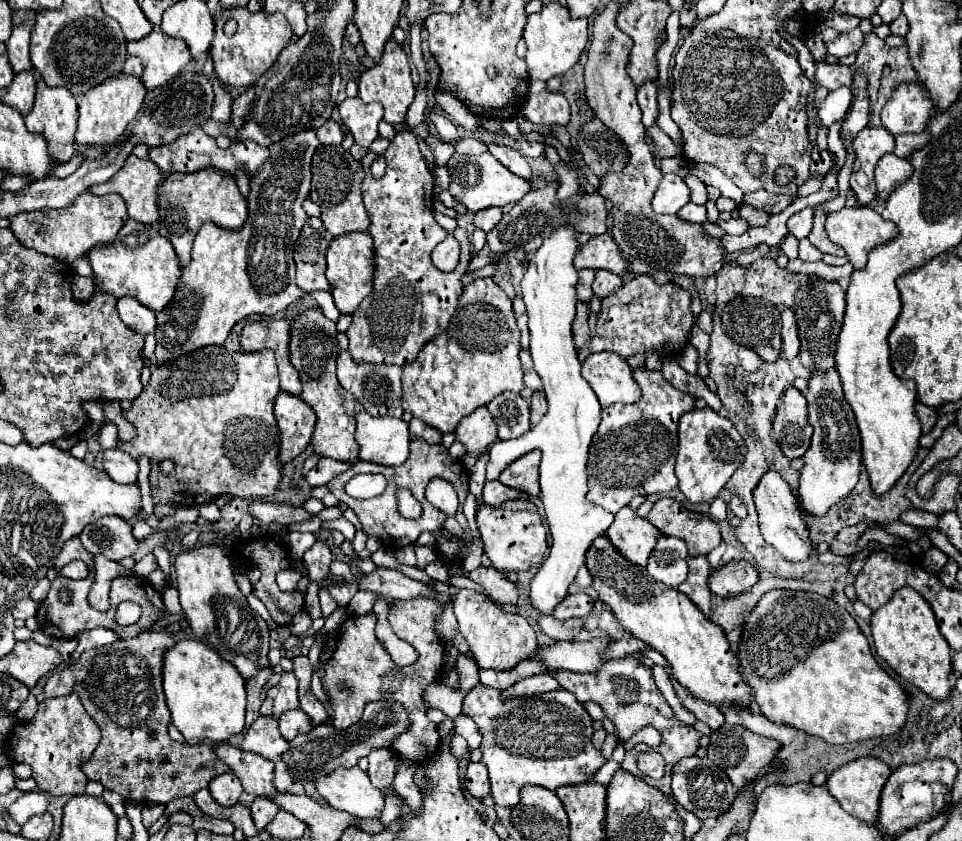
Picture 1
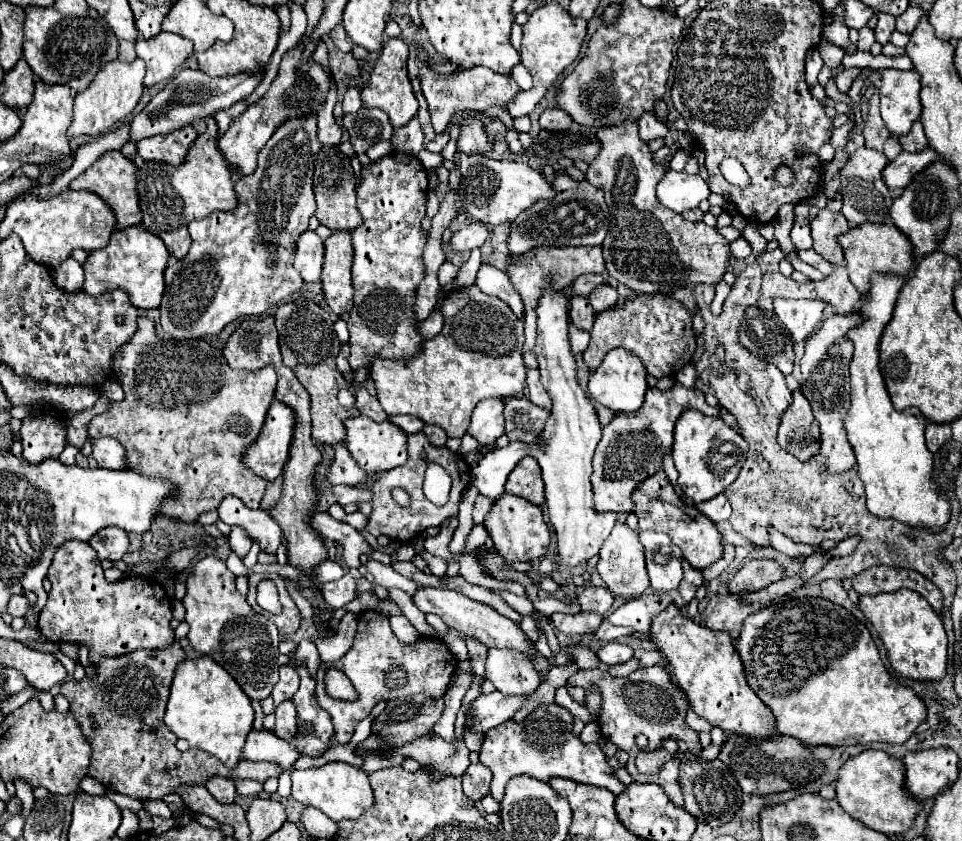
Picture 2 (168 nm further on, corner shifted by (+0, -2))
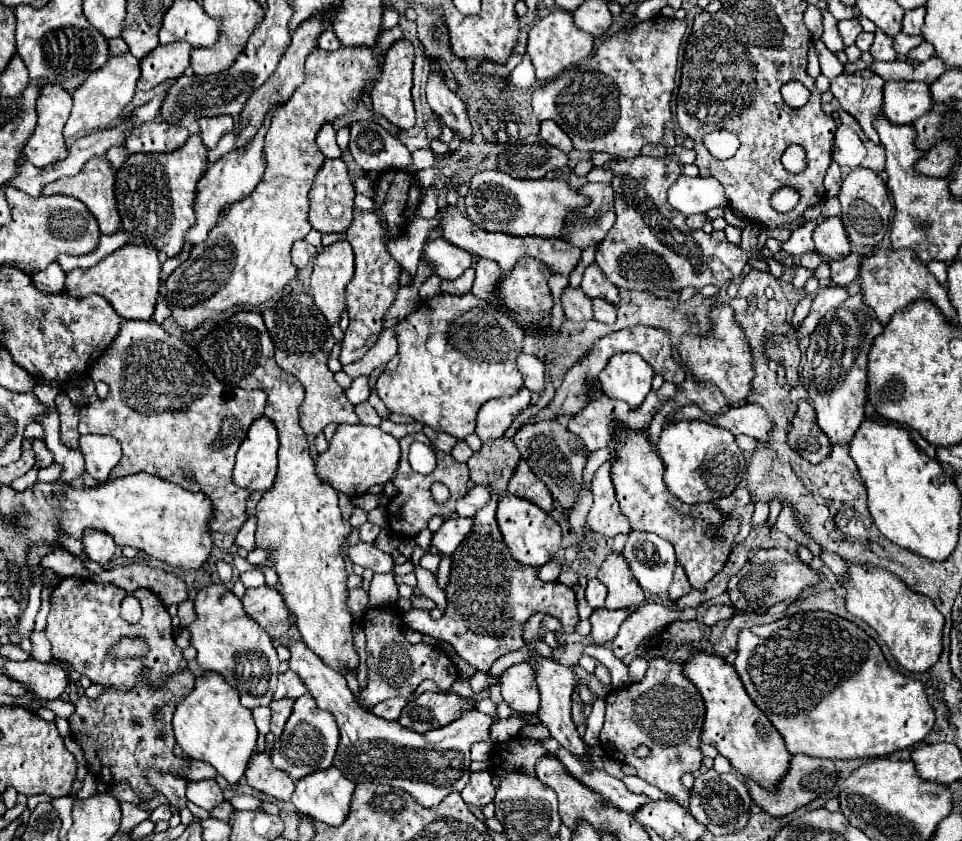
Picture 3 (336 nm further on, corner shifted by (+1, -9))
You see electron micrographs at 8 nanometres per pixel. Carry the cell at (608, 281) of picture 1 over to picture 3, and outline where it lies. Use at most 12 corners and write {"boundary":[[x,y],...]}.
{"boundary":[[592,299],[594,319],[606,325],[616,321],[616,305]]}

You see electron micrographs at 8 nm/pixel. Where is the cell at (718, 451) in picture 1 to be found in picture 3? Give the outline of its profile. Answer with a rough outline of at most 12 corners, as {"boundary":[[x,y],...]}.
{"boundary":[[704,421],[662,429],[668,489],[688,505],[728,497],[746,459]]}

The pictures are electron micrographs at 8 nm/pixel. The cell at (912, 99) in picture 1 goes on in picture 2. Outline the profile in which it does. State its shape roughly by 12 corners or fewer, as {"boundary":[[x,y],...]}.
{"boundary":[[881,70],[881,116],[893,136],[921,116],[917,72]]}

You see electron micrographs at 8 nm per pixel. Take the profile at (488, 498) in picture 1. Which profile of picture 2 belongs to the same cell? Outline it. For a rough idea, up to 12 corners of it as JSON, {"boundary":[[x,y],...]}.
{"boundary":[[483,496],[475,498],[473,524],[483,524],[493,502]]}

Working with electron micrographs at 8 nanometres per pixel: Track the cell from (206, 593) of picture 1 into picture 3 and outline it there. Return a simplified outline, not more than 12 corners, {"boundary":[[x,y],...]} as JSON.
{"boundary":[[210,583],[186,627],[204,671],[244,707],[270,705],[272,637],[226,587]]}

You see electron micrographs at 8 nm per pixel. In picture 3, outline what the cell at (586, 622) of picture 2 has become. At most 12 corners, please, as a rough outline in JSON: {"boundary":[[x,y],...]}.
{"boundary":[[596,609],[590,615],[596,645],[610,643],[630,611]]}

